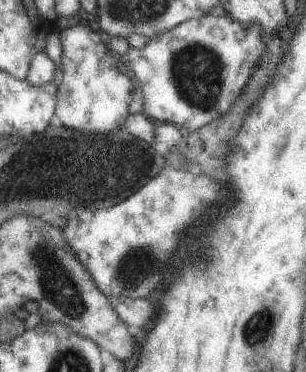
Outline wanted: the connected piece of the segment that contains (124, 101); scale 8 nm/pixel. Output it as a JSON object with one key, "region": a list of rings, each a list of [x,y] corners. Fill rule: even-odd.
{"region":[[[72,22],[66,29],[60,30],[59,46],[61,46],[61,77],[59,84],[57,84],[56,104],[50,125],[90,134],[106,134],[120,128],[125,118],[130,115],[128,105],[131,105],[137,86],[129,75],[118,72],[116,56],[109,51],[101,35],[97,31],[93,31],[92,28]]]}

